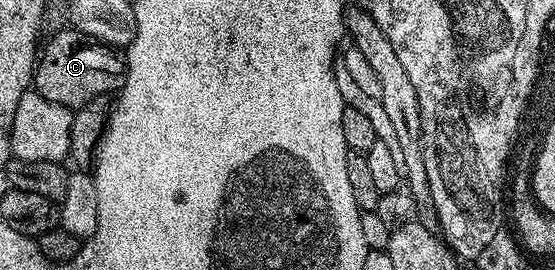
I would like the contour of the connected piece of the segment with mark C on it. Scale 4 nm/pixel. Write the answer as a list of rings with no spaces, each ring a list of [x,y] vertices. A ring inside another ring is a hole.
[[[76,29],[68,30],[55,32],[46,43],[44,40],[33,72],[32,86],[35,90],[47,97],[47,101],[55,101],[55,105],[70,109],[120,92],[125,83],[124,58],[110,44],[100,43]]]

